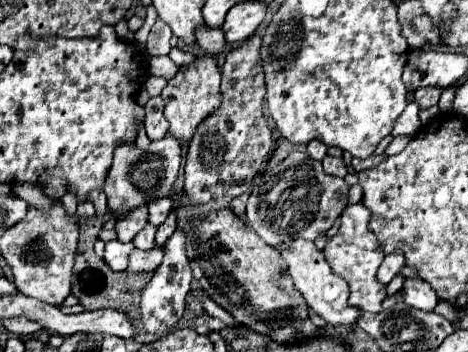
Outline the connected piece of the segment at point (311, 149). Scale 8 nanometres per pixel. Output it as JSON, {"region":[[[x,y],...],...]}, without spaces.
{"region":[[[311,141],[309,145],[307,145],[307,153],[313,157],[313,159],[323,159],[325,155],[327,155],[327,145],[325,143],[321,143],[321,141]]]}

